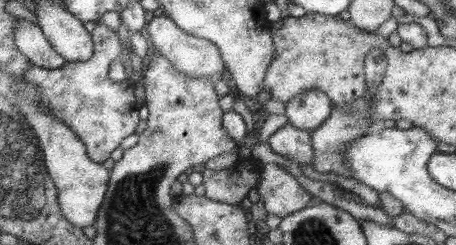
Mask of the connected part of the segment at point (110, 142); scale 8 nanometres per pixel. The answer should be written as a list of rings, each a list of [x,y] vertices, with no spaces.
[[[98,21],[95,28],[90,33],[93,38],[94,54],[92,58],[89,58],[84,62],[65,62],[63,66],[57,69],[48,69],[37,66],[29,66],[27,70],[22,73],[22,81],[24,83],[30,83],[34,89],[36,89],[36,95],[38,95],[38,105],[48,111],[49,115],[52,115],[53,119],[60,120],[71,131],[76,133],[76,136],[84,143],[87,148],[88,158],[101,164],[101,161],[105,161],[109,157],[109,153],[119,145],[119,141],[127,135],[131,135],[135,123],[139,121],[137,119],[137,109],[135,109],[135,97],[133,97],[133,86],[129,81],[128,76],[132,73],[131,64],[129,60],[122,59],[122,65],[124,67],[124,73],[127,78],[124,80],[127,85],[115,85],[115,82],[111,79],[107,79],[107,69],[109,69],[109,63],[117,57],[121,57],[121,45],[119,45],[119,38],[117,33],[109,26],[102,24]]]

